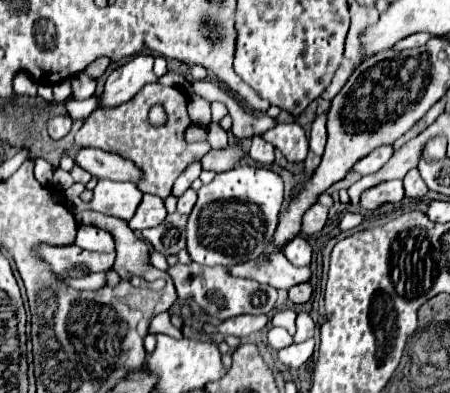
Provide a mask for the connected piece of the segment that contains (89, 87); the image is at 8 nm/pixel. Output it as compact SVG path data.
M79 73L71 79L71 85L73 85L73 97L75 99L89 99L95 95L95 87L97 87L97 81L91 79L89 75L85 73Z

